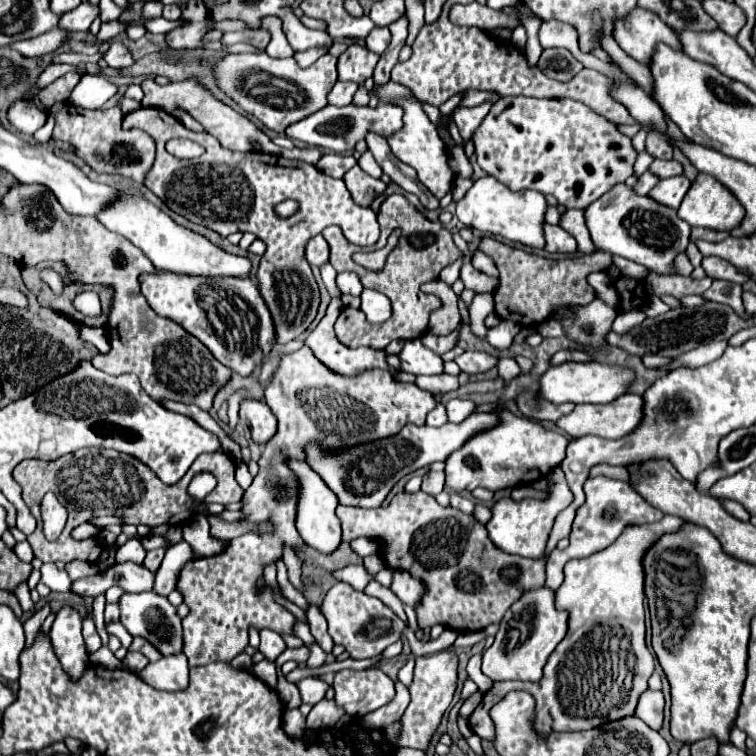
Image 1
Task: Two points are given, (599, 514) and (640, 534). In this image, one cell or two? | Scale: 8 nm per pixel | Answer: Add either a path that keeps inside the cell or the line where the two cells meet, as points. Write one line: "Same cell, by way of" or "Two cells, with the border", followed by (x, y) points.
Two cells, with the border (592, 555), (614, 543), (615, 539), (628, 526), (653, 524), (660, 521), (664, 515)

